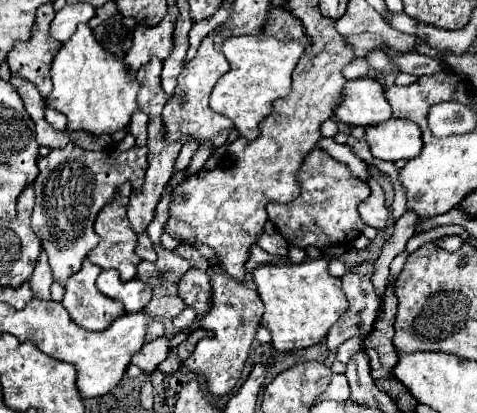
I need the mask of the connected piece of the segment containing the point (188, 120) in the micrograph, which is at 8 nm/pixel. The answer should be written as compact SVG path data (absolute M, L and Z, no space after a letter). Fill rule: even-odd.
M212 32L210 36L206 36L202 40L202 44L198 48L198 56L184 66L184 70L182 70L182 74L178 78L178 96L170 98L166 102L166 106L164 106L162 124L164 124L164 134L166 134L168 142L186 144L190 138L194 138L200 144L210 142L212 148L218 148L218 146L226 144L226 138L228 138L228 134L230 134L230 130L234 126L230 124L230 120L226 120L222 114L216 114L208 106L212 88L226 74L226 70L228 70L228 60L224 60L222 52L214 52L214 32ZM182 96L186 98L184 104L180 102Z

